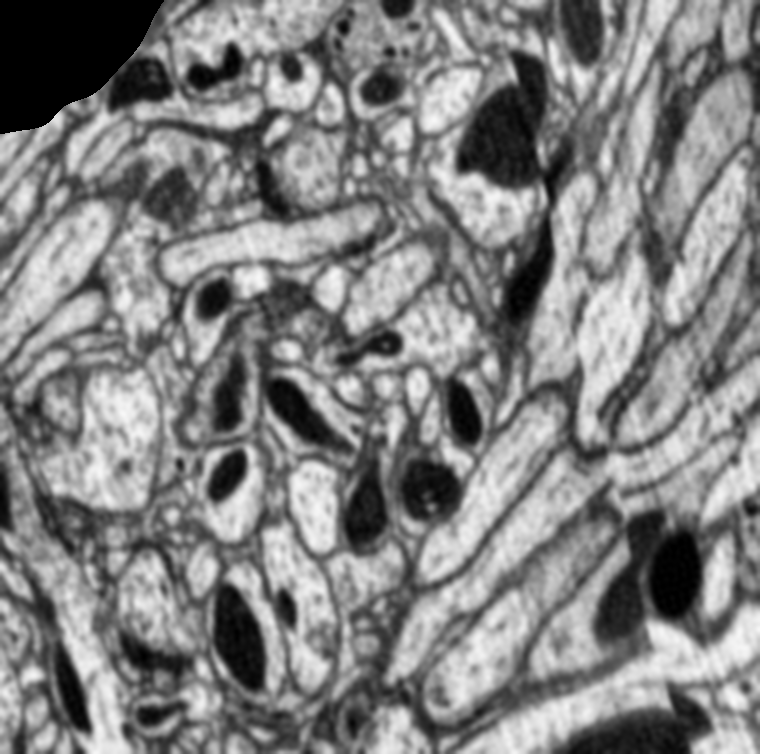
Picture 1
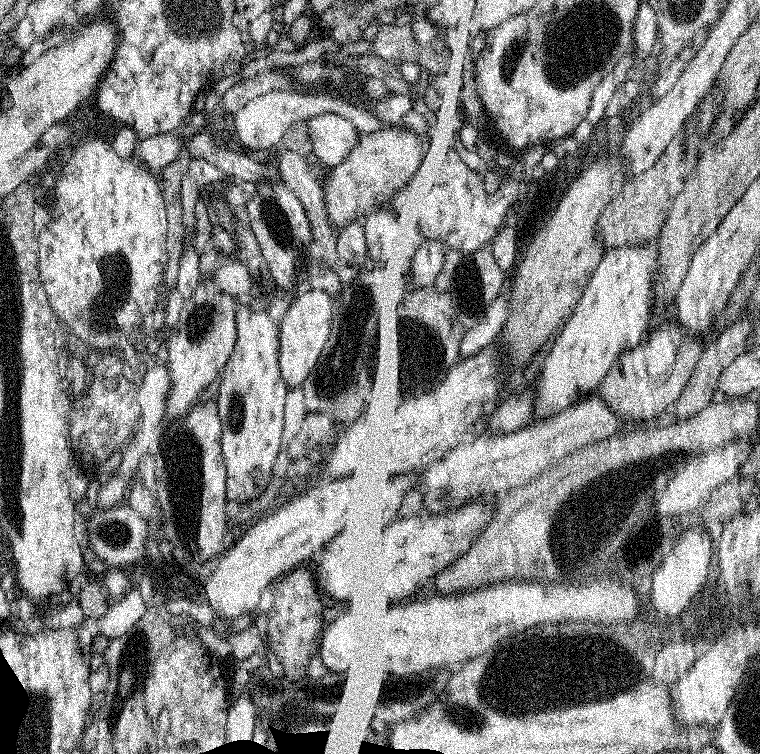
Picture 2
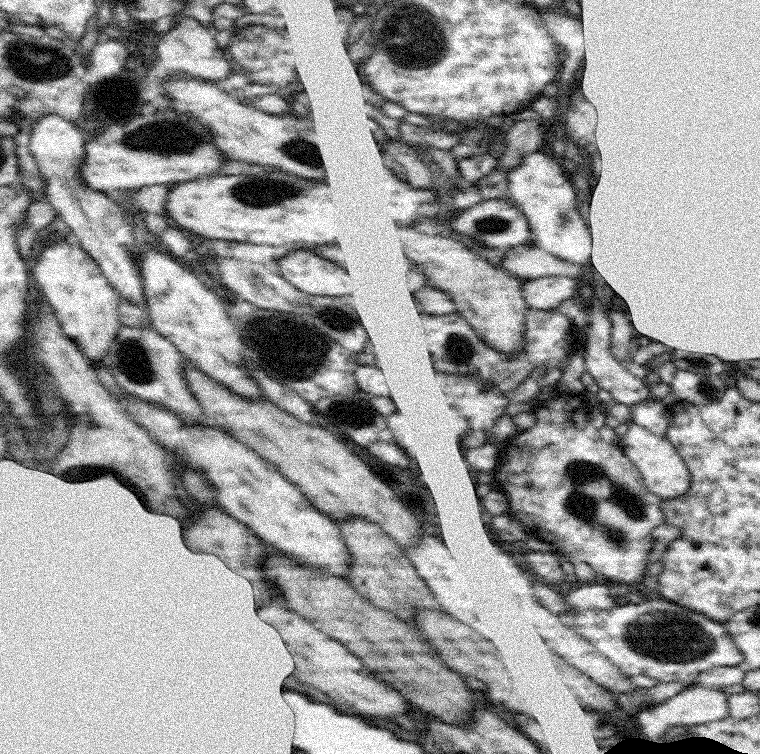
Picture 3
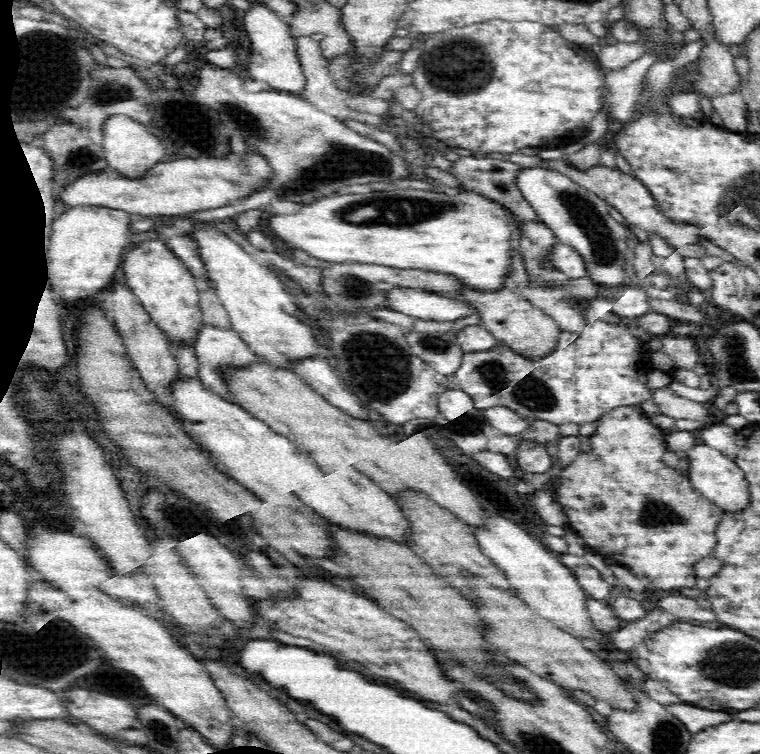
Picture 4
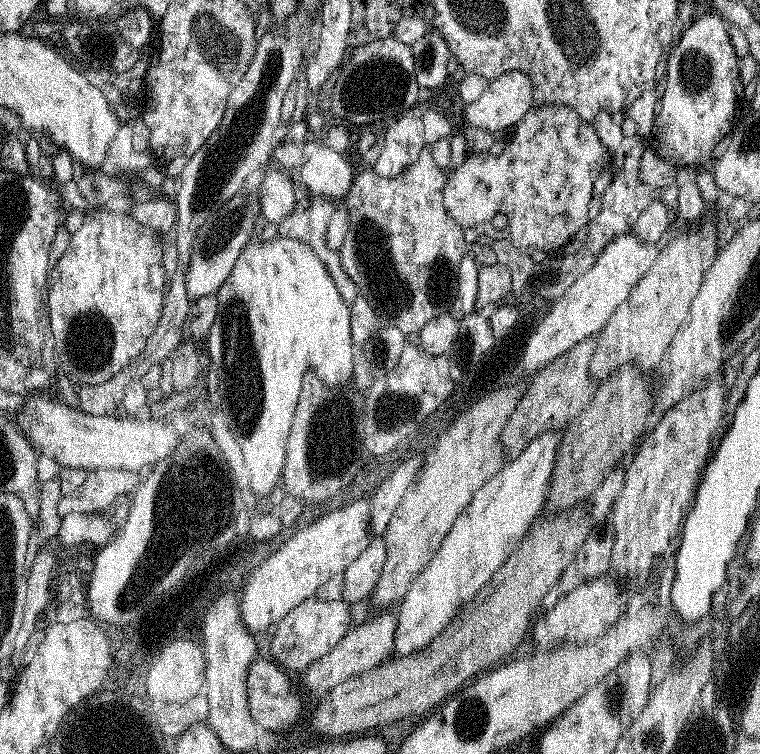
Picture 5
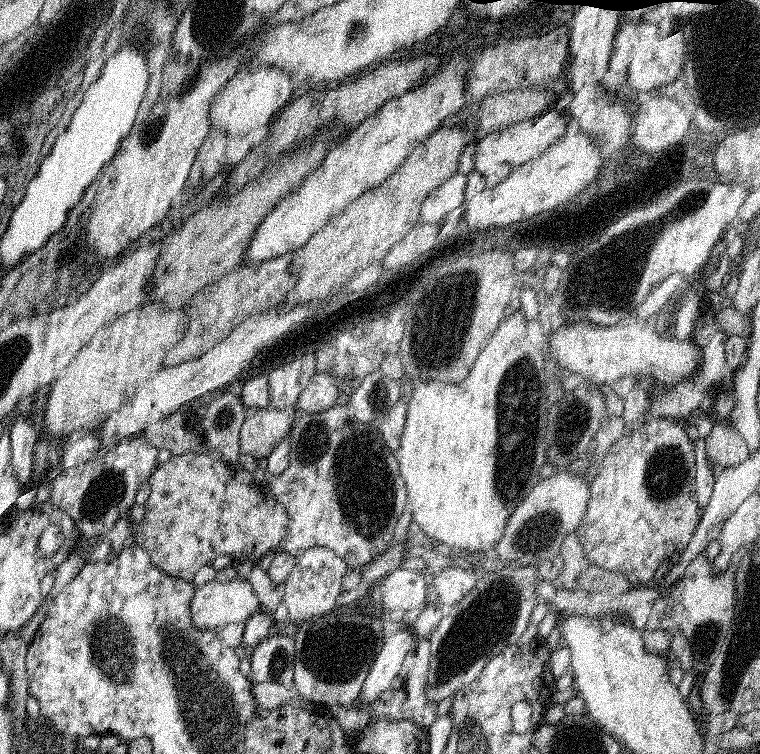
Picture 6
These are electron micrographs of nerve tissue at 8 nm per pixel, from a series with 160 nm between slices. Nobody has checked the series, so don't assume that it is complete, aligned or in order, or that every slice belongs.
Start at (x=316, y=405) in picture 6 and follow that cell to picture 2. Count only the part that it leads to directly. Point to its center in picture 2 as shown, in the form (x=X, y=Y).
(x=428, y=259)

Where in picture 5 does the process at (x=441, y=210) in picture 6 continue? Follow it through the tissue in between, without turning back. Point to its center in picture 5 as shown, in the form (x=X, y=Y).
(x=360, y=577)

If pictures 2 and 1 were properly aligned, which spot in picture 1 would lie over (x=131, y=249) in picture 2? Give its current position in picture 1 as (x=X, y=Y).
(x=136, y=441)

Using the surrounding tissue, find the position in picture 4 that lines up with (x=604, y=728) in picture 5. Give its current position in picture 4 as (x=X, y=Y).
(x=56, y=563)

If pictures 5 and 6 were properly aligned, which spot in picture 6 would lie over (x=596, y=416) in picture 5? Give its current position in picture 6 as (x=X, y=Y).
(x=168, y=298)

